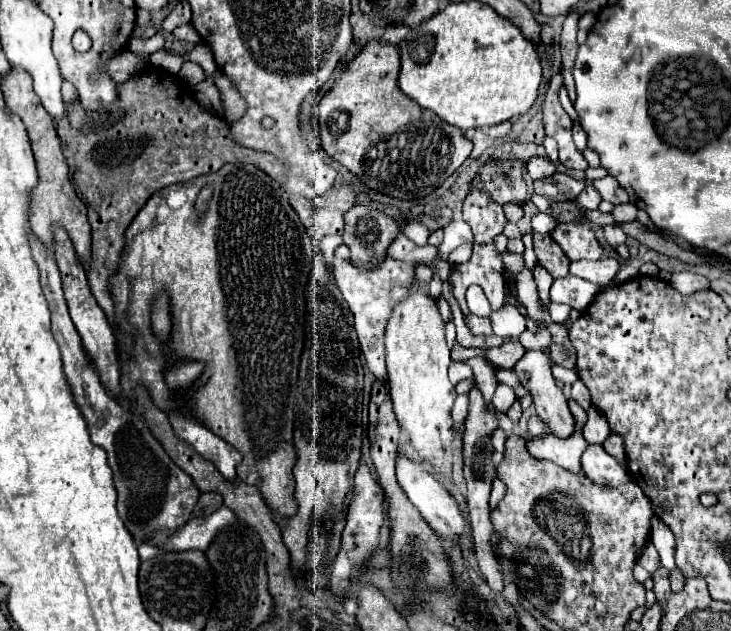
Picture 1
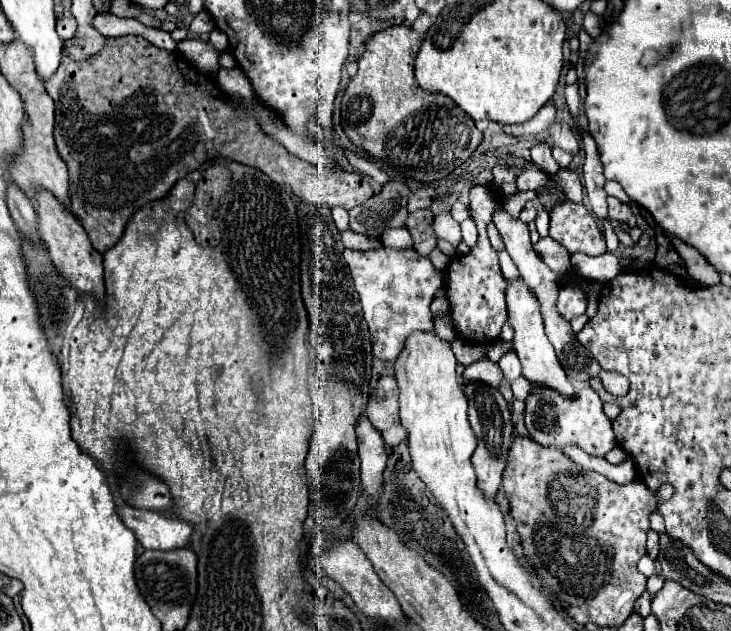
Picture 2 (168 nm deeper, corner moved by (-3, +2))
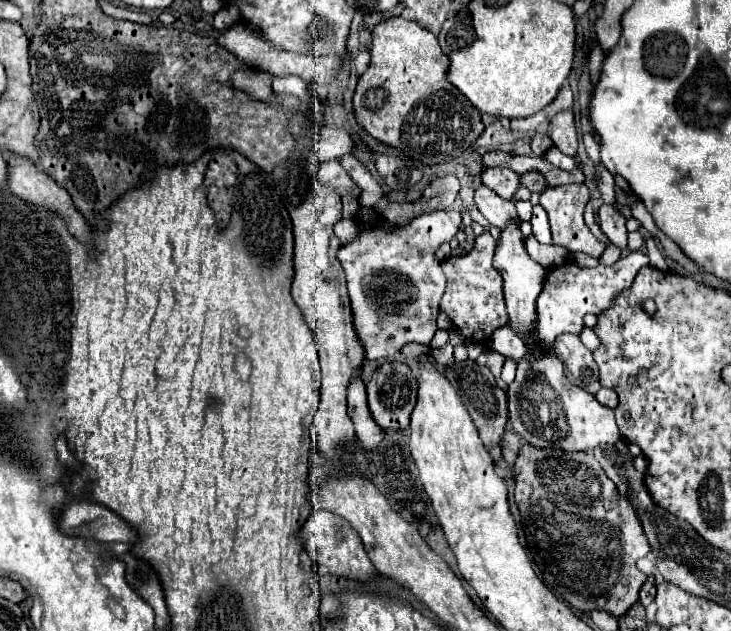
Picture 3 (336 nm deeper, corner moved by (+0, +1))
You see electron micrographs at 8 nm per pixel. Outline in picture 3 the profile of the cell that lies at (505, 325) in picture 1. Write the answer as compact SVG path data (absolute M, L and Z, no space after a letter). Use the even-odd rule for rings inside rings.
M504 325L492 333L492 349L498 351L500 355L504 355L506 359L512 359L514 363L522 361L524 355L528 355L524 341L520 341L520 337L516 337L516 333L512 333L510 325Z

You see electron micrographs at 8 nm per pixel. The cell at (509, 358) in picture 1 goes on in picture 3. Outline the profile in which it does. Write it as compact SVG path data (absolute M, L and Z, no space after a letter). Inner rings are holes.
M446 343L444 347L440 347L440 349L436 349L434 351L434 359L436 359L436 363L438 365L452 365L452 361L454 361L454 347L450 345L450 343Z

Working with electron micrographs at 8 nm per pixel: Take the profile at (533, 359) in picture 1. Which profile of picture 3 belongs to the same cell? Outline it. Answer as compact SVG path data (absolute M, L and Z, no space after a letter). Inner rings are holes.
M510 225L500 235L500 241L498 241L498 247L496 247L496 255L494 255L494 267L498 269L498 273L504 279L504 299L506 307L508 307L510 327L526 343L528 353L532 353L536 357L542 357L546 351L540 345L538 331L536 331L536 323L538 323L538 319L536 319L538 317L536 315L536 299L538 299L538 295L542 291L546 269L528 257L518 225Z

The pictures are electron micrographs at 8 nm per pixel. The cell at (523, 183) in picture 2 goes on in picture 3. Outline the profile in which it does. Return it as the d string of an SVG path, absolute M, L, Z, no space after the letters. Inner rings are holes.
M484 169L482 173L482 183L496 191L504 199L512 199L516 189L520 187L520 175L514 173L512 169Z

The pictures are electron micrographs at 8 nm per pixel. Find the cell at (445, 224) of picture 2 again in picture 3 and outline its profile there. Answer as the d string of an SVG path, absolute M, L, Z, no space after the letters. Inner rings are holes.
M434 211L416 217L406 227L392 231L364 225L358 239L340 247L338 261L344 267L352 315L366 359L388 359L406 343L428 345L436 333L436 317L446 277L434 251L454 239L460 229L460 211Z

